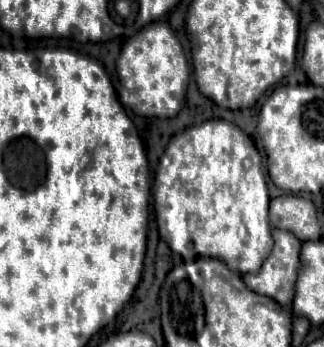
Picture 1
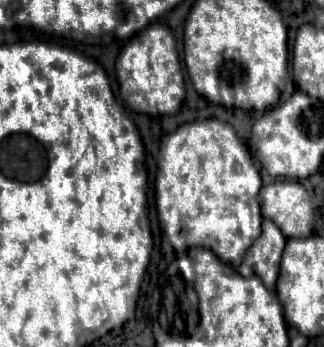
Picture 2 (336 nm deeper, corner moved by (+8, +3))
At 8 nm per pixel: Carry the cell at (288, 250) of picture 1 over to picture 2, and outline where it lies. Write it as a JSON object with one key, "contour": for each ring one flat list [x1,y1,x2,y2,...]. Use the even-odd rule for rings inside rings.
{"contour":[[264,220,262,222,262,234,252,244,252,248,248,250,238,272,246,278,250,274,256,274,264,282,264,286,268,286,268,290,274,292,284,246,286,246,286,238,280,232,280,228,274,222]]}

